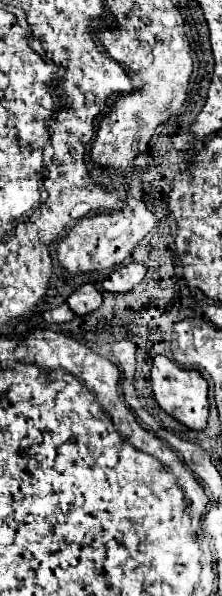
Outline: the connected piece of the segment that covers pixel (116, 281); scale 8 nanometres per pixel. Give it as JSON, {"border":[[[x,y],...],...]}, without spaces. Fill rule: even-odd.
{"border":[[[141,263],[123,265],[103,281],[103,289],[111,293],[125,293],[137,287],[143,281],[143,277],[145,277],[145,267]]]}

